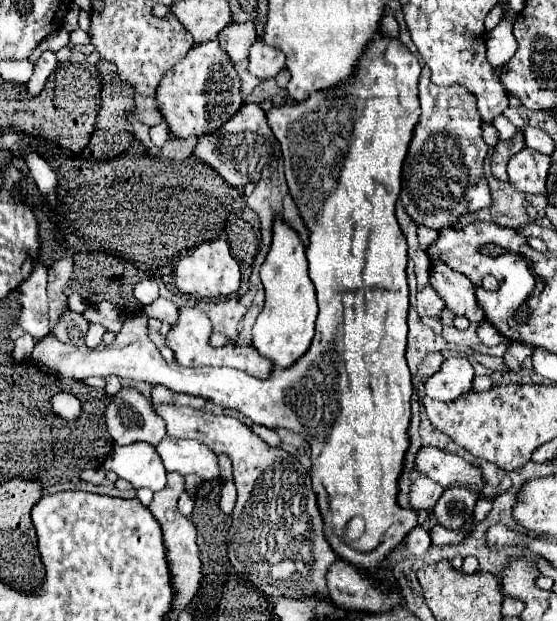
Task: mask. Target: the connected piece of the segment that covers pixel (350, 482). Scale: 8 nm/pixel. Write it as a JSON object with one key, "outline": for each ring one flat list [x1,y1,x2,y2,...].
{"outline":[[376,37,368,43,366,51,362,51,350,81,344,81,338,87,328,87,326,91,316,91,302,103,272,107,266,113,268,125,282,145,290,195,306,229,310,231,306,257,320,307,316,337,298,363,288,369,274,369,264,381,228,367,188,369,176,361,168,363,150,341,146,333,148,317,142,313,128,317,112,345,100,343,94,349,88,349,86,345,74,347,48,335,46,339,38,341,32,353,34,363,54,375,78,381,86,377,108,379,110,375,130,381,148,381,150,385,164,385,176,393,210,399,224,409,244,413,258,425,270,429,284,427,300,435,310,447,310,477,320,479,320,485,328,495,328,507,334,517,334,533,358,553,358,557,352,557,352,563,358,565,362,573,378,579,380,589,388,587,386,579,378,573,380,563,404,541,412,527,418,525,418,513,412,509,402,509,396,503,398,479,402,475,404,455,410,445,408,425,412,415,412,381,404,357,408,333,408,245,394,211,400,195,402,163,406,159,414,125,420,119,420,69,418,57,412,55,400,39]]}

